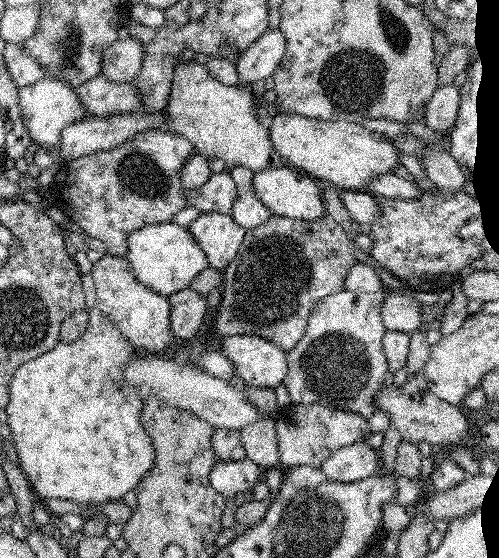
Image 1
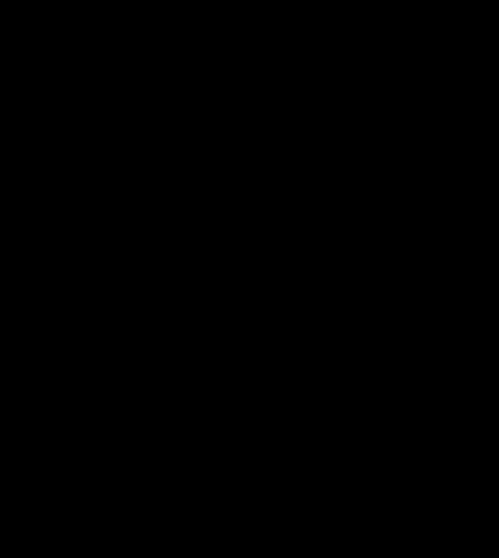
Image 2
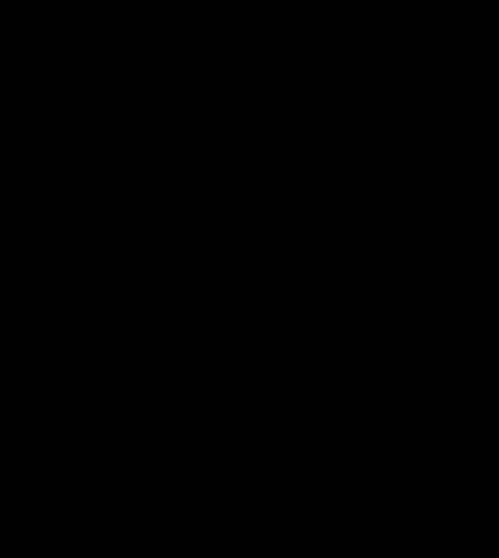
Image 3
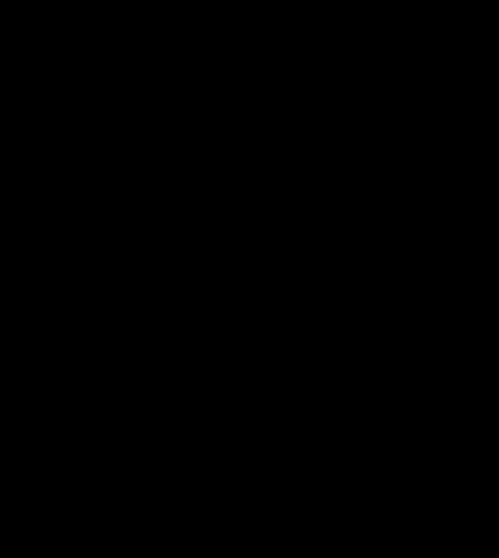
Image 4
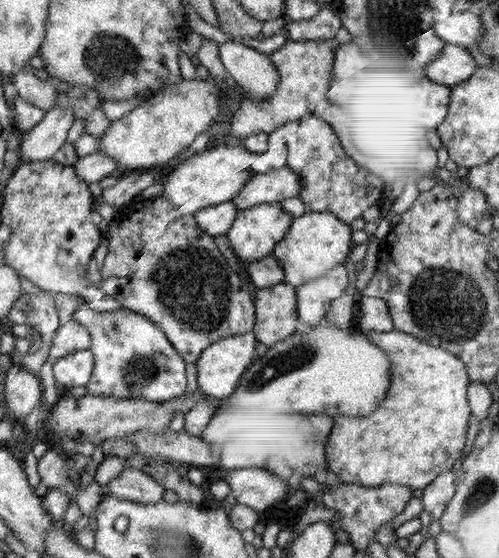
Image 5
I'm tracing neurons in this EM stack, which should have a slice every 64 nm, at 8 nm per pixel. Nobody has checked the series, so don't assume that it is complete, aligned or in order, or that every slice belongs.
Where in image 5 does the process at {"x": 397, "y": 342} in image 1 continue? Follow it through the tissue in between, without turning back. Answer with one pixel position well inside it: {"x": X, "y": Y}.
{"x": 71, "y": 371}

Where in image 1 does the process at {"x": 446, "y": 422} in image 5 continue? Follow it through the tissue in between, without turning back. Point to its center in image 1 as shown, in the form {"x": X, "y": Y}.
{"x": 77, "y": 424}

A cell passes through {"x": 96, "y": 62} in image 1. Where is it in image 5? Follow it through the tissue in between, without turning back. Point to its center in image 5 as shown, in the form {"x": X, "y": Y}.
{"x": 397, "y": 18}

